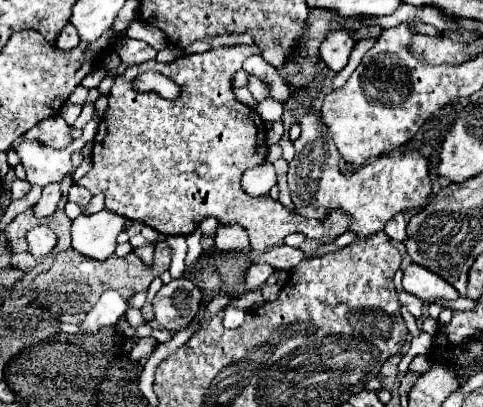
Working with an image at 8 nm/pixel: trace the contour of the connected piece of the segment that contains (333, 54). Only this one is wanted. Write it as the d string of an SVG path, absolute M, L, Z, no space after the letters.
M331 32L331 36L325 38L319 46L319 54L329 70L341 72L349 60L353 46L355 42L347 32Z

